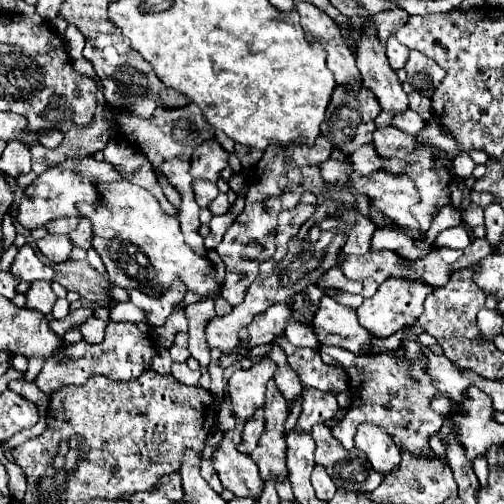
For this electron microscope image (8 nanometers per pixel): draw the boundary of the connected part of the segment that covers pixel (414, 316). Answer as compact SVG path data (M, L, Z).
M390 277L386 279L374 297L364 299L364 303L356 309L358 321L364 329L368 329L372 335L376 337L390 337L396 331L412 325L414 321L418 321L418 317L424 313L424 299L428 293L432 293L434 287L426 285L420 279L398 279L398 277Z

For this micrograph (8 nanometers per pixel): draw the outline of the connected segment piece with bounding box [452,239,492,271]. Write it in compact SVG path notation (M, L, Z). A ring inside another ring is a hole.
M472 239L472 243L464 249L464 255L452 265L452 271L460 271L464 265L476 265L488 253L492 253L492 249L486 239Z

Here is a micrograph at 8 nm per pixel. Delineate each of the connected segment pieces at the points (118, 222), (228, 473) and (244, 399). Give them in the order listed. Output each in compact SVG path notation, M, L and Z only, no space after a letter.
M128 179L100 183L100 205L80 205L80 217L88 217L92 221L92 247L102 257L112 285L124 289L132 287L150 297L162 297L174 279L184 281L188 289L200 293L202 299L220 291L222 285L216 283L214 269L210 277L204 275L204 271L212 267L210 259L196 255L184 243L178 217L166 215L154 195L132 185Z
M228 431L214 451L214 469L224 485L224 489L232 491L236 497L252 497L258 499L262 493L262 479L258 475L256 463L238 451L240 433Z
M264 357L260 363L254 363L250 369L238 369L228 379L228 393L232 401L234 415L242 421L250 419L256 409L266 401L266 383L272 379L276 365L270 357Z

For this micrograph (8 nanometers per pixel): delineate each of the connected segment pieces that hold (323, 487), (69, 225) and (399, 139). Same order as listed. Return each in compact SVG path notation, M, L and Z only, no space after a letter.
M316 465L314 471L312 471L312 485L314 485L316 497L320 501L330 501L330 497L334 497L334 493L336 493L334 481L328 477L326 469L320 467L320 465Z
M60 217L60 219L56 219L56 221L50 221L50 223L46 225L46 231L48 231L48 233L68 235L68 233L72 233L72 231L76 229L76 225L78 225L78 219L76 219L76 217Z
M382 127L374 133L374 147L382 157L408 157L414 151L416 137L404 131L398 131L396 127Z

